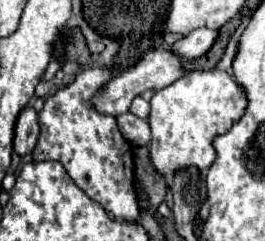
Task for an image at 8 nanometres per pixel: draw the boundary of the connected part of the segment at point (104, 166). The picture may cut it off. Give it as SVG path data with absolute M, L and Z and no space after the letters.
M88 67L68 87L58 89L40 113L40 139L34 149L34 161L58 161L72 181L96 203L104 207L110 219L118 223L138 223L140 207L134 189L132 147L120 135L116 117L106 117L90 107L94 91L106 85L110 71Z

